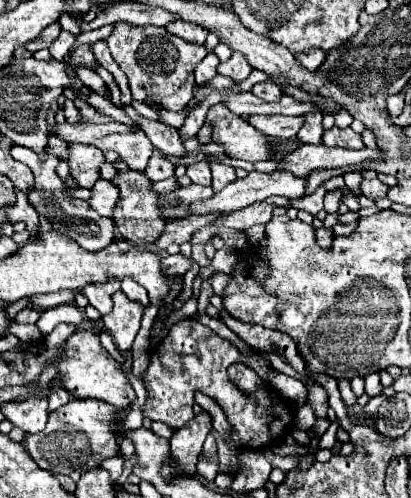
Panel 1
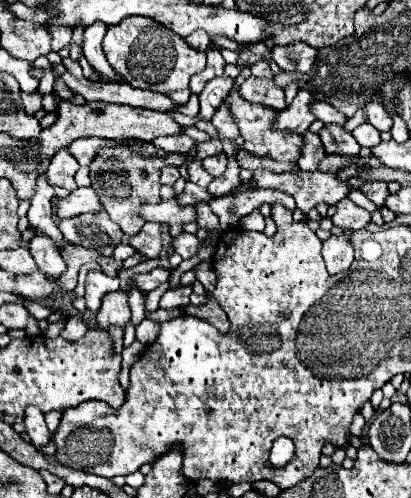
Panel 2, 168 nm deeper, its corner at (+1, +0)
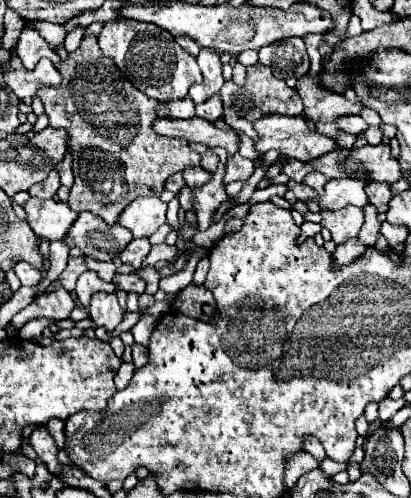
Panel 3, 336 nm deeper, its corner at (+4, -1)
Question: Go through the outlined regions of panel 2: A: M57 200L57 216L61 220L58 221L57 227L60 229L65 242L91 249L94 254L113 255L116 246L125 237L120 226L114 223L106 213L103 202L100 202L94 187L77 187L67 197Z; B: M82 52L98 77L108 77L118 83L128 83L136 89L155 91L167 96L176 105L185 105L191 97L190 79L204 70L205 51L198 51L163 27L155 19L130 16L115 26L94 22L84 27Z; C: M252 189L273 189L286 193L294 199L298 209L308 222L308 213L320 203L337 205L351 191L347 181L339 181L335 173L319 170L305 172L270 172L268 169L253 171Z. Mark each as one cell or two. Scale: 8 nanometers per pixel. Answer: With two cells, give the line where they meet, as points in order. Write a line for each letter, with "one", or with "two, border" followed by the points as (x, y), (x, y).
A: two, border (104, 211), (75, 214), (61, 220)
B: two, border (107, 26), (101, 47), (109, 64), (124, 81)
C: one

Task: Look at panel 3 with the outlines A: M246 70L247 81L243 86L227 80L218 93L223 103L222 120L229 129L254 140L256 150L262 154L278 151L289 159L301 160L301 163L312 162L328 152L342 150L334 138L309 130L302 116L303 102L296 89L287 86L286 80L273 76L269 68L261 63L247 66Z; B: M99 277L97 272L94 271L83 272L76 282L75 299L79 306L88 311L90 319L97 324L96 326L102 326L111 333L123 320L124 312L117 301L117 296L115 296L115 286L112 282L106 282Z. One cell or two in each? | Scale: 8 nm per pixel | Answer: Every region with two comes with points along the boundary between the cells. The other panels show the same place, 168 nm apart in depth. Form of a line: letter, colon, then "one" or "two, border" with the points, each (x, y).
A: two, border (301, 115), (270, 112), (264, 116), (259, 116), (252, 123), (258, 137), (254, 141)
B: two, border (114, 293), (97, 291), (89, 299), (87, 310)

